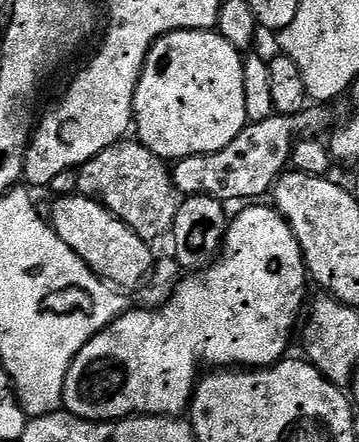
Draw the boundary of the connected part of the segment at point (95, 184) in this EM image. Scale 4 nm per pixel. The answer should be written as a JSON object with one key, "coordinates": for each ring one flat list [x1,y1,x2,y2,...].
{"coordinates":[[139,139,116,141,106,147,106,151,79,166,78,193,106,206,119,221,130,227,130,231,149,243,171,234,182,200,169,162,154,155,154,151,150,151,150,147,143,145]]}

